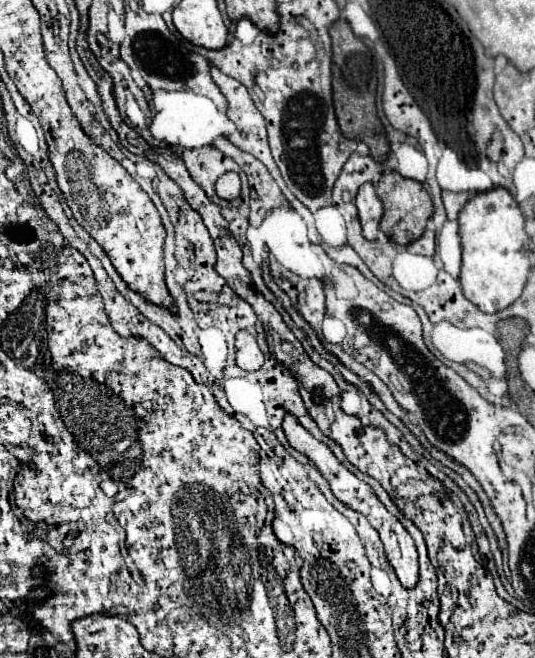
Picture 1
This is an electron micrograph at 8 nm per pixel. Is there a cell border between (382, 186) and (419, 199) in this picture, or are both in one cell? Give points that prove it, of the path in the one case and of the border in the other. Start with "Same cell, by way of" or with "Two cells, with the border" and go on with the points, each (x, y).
Same cell, by way of (400, 200)

